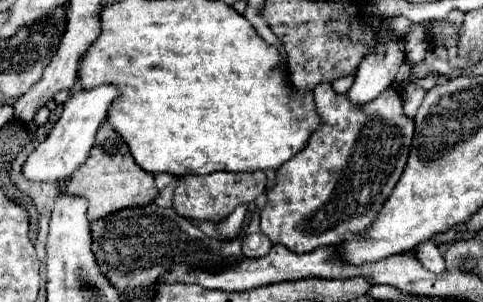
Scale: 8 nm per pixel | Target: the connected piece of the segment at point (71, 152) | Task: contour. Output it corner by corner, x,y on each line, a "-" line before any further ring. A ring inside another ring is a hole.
109,83
71,93
63,105
63,113
59,121
55,123
47,139
41,145
37,145
35,151
29,155
29,159
25,161
25,167
23,167
25,177
37,183
43,183
43,181
61,183
67,175
73,175
79,169
79,165
83,165
83,161
87,159
95,143
95,131
107,119
107,111
111,103
115,101
115,97
119,97
119,89

